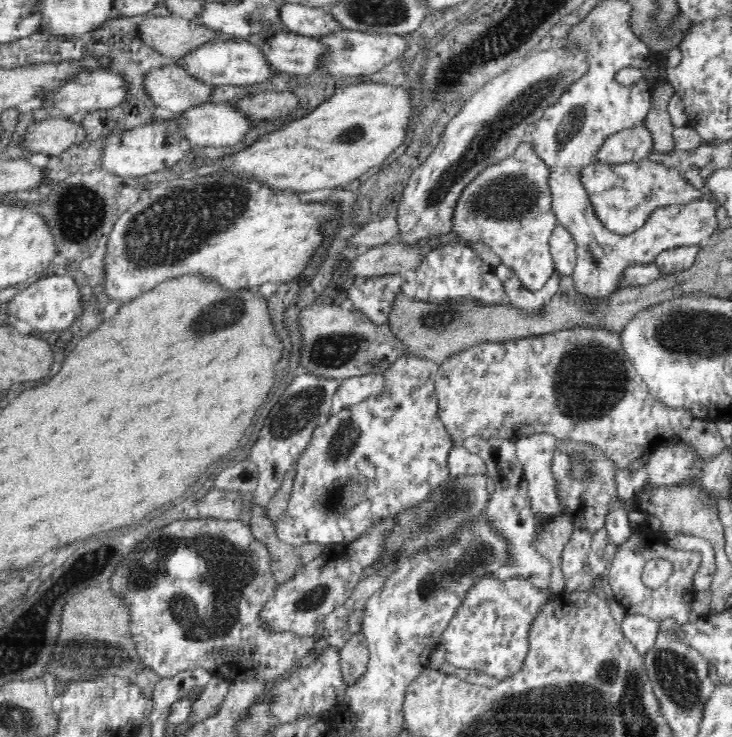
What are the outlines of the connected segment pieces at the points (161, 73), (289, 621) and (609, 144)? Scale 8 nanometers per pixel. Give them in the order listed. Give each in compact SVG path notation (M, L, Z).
M173 65L147 68L141 76L141 87L144 96L151 100L154 108L164 108L176 115L206 101L211 90L211 86L190 76L183 67Z
M386 519L374 526L371 531L362 534L357 540L350 543L340 543L332 547L325 547L323 554L308 564L296 569L296 572L284 582L277 583L271 595L264 601L264 604L257 612L257 628L269 634L293 634L297 637L306 638L316 636L323 618L330 614L335 607L346 604L348 598L354 594L359 584L361 570L373 561L381 544L381 534L392 526L392 519Z
M643 126L622 129L604 138L595 150L595 160L608 166L640 161L652 146L651 136L647 134Z

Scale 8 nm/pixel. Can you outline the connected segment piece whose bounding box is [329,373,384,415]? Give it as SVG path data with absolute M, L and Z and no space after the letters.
M380 373L344 379L332 395L329 414L337 414L340 410L362 402L369 396L380 394L383 385L384 375Z

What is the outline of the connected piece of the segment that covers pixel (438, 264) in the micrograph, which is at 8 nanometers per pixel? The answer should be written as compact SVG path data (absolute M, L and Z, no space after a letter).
M455 241L433 244L423 255L416 269L416 291L417 297L427 303L446 303L465 295L480 298L487 305L509 301L494 268L484 263L474 250L466 249Z

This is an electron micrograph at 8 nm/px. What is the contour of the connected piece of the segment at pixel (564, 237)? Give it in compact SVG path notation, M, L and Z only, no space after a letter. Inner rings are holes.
M559 225L550 238L549 251L555 269L563 276L572 277L575 274L578 251L572 232Z

